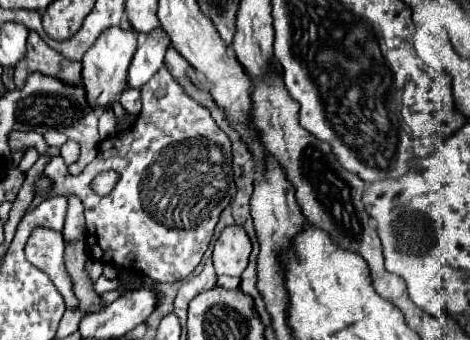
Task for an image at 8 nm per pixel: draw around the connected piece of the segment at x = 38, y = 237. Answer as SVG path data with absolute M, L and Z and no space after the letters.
M34 227L24 253L34 267L38 267L42 273L46 273L52 279L52 283L62 293L66 307L76 307L78 299L72 293L72 281L66 275L64 261L62 261L64 257L62 233L54 229L46 229L46 227Z

